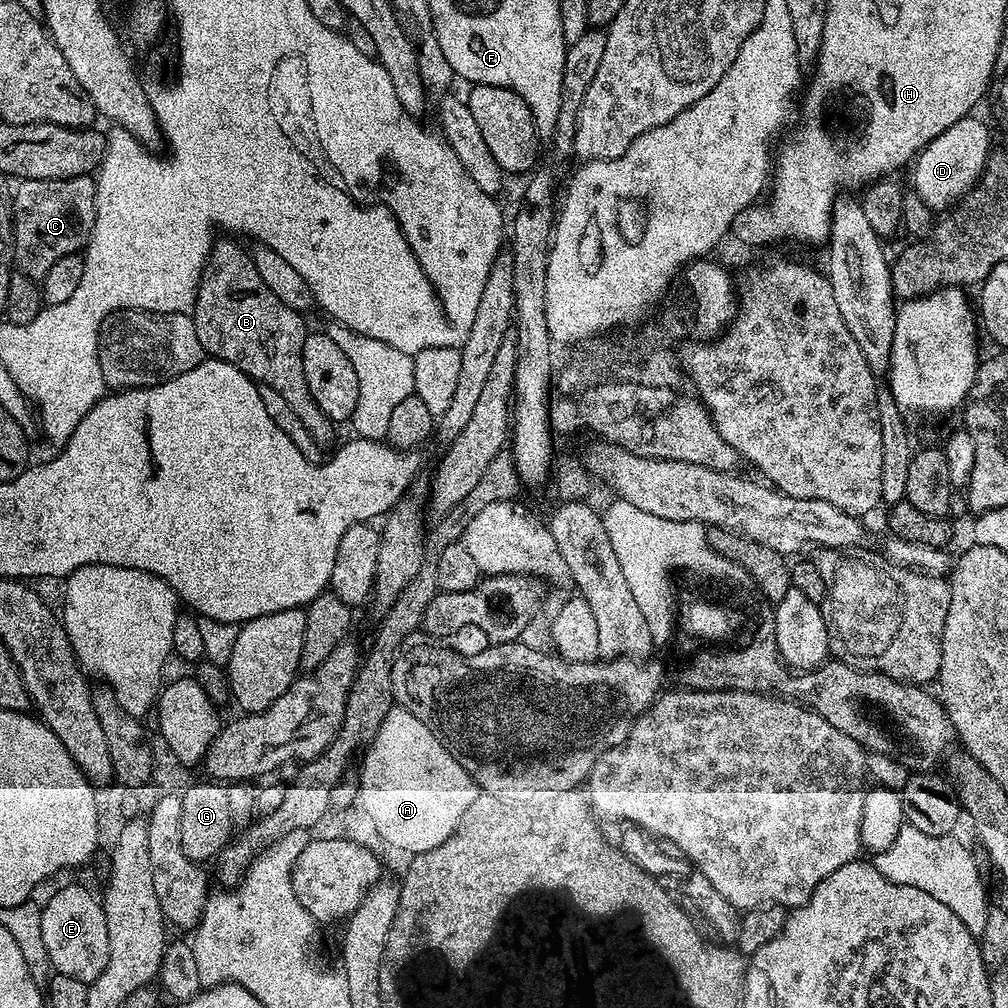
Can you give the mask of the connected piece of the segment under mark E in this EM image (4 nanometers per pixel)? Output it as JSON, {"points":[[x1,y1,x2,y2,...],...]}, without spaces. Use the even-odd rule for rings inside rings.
{"points":[[68,884,58,889,48,901,43,901,40,917,42,942,46,942,49,965,56,972,78,978,78,982,83,984,95,982,110,958,110,941,101,897,80,884]]}

